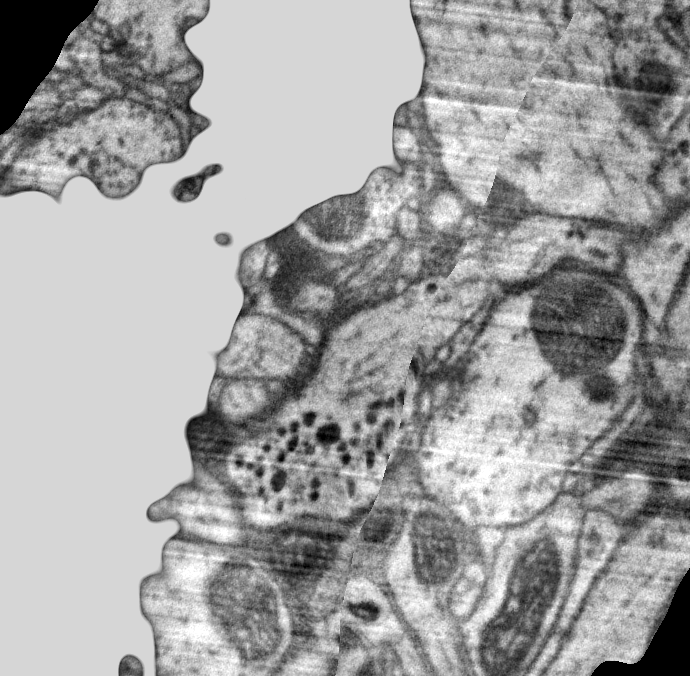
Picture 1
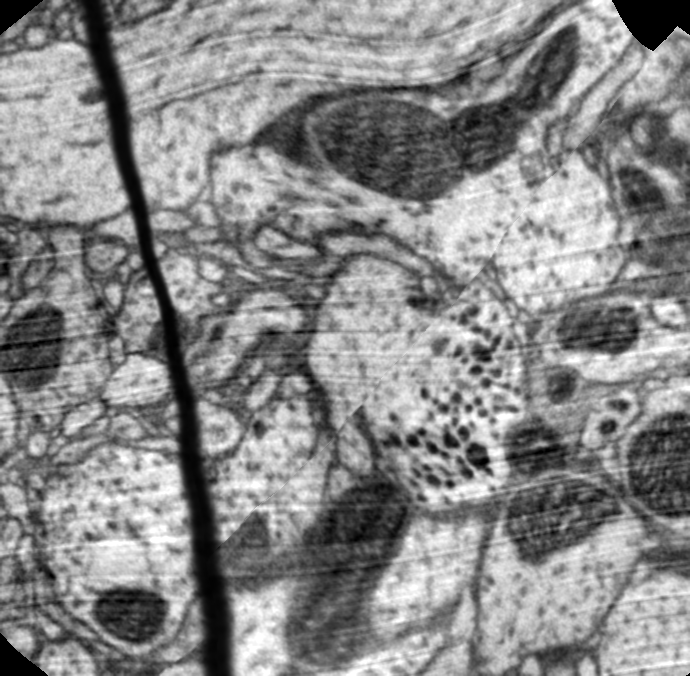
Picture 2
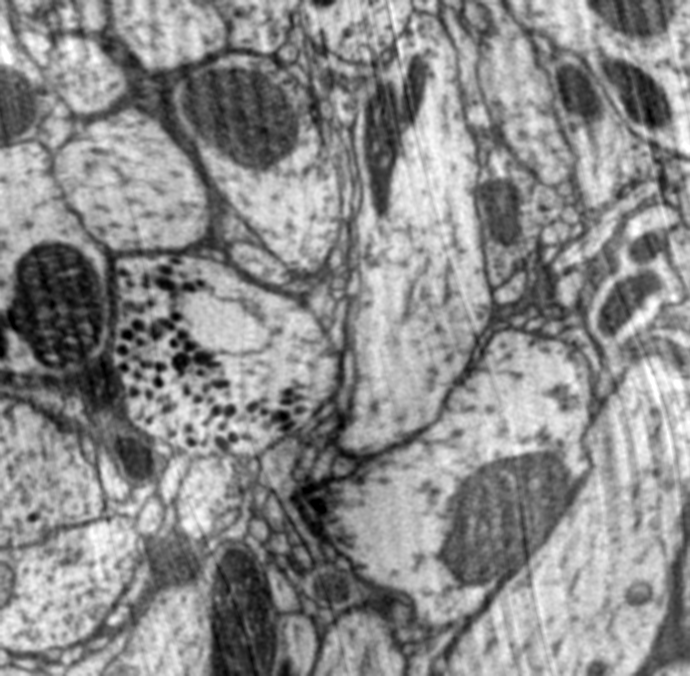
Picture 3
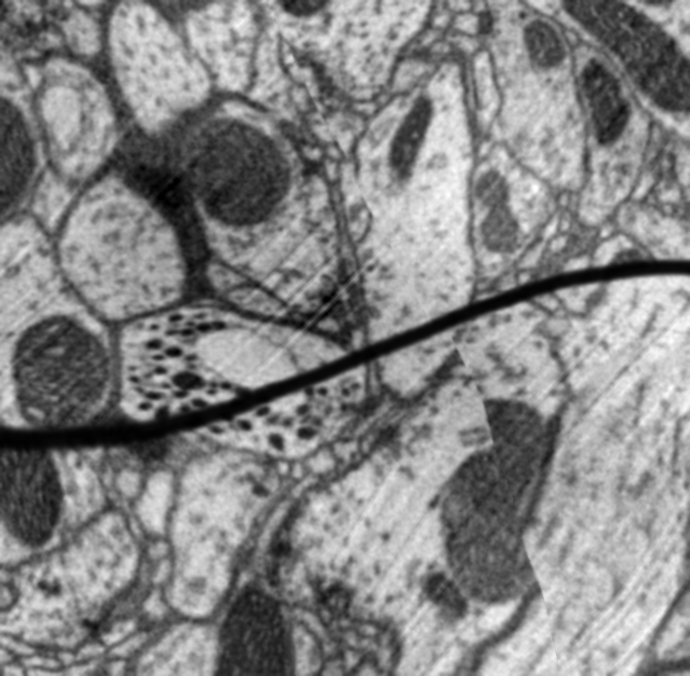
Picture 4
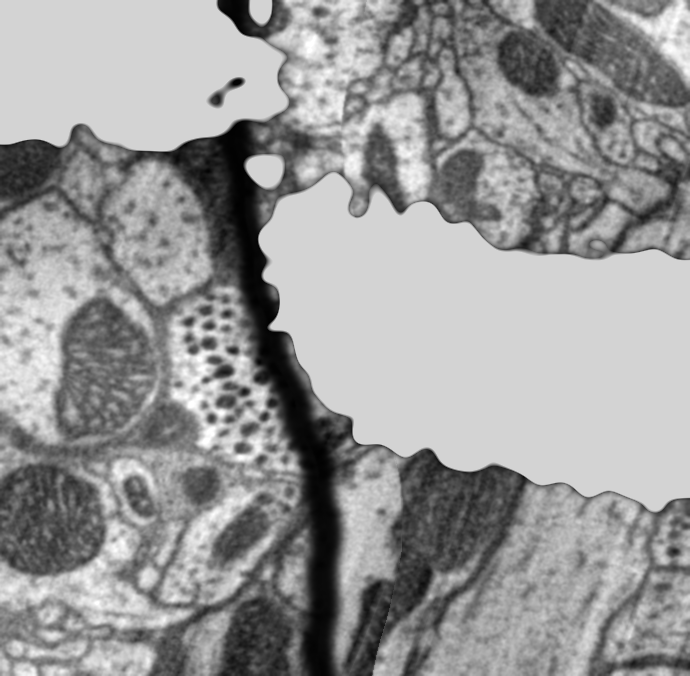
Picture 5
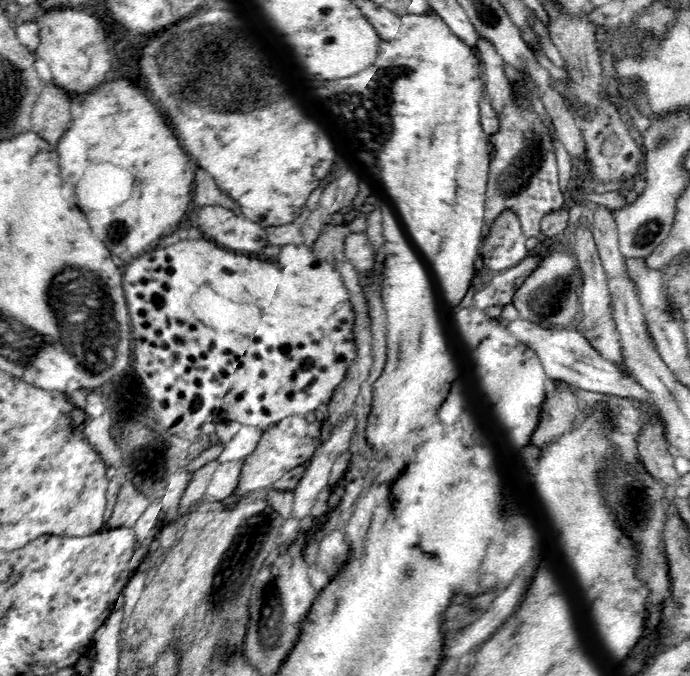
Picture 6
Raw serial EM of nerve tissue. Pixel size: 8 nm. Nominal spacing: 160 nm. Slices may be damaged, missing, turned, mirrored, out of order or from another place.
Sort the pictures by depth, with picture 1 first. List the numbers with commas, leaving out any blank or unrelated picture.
1, 2, 5, 4, 3, 6

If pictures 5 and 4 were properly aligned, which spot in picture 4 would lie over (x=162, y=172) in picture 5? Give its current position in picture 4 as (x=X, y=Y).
(x=124, y=212)

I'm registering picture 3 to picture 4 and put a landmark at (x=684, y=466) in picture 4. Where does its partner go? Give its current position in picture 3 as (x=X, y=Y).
(x=687, y=518)

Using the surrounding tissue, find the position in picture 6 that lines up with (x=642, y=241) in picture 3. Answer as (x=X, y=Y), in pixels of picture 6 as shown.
(x=625, y=249)

